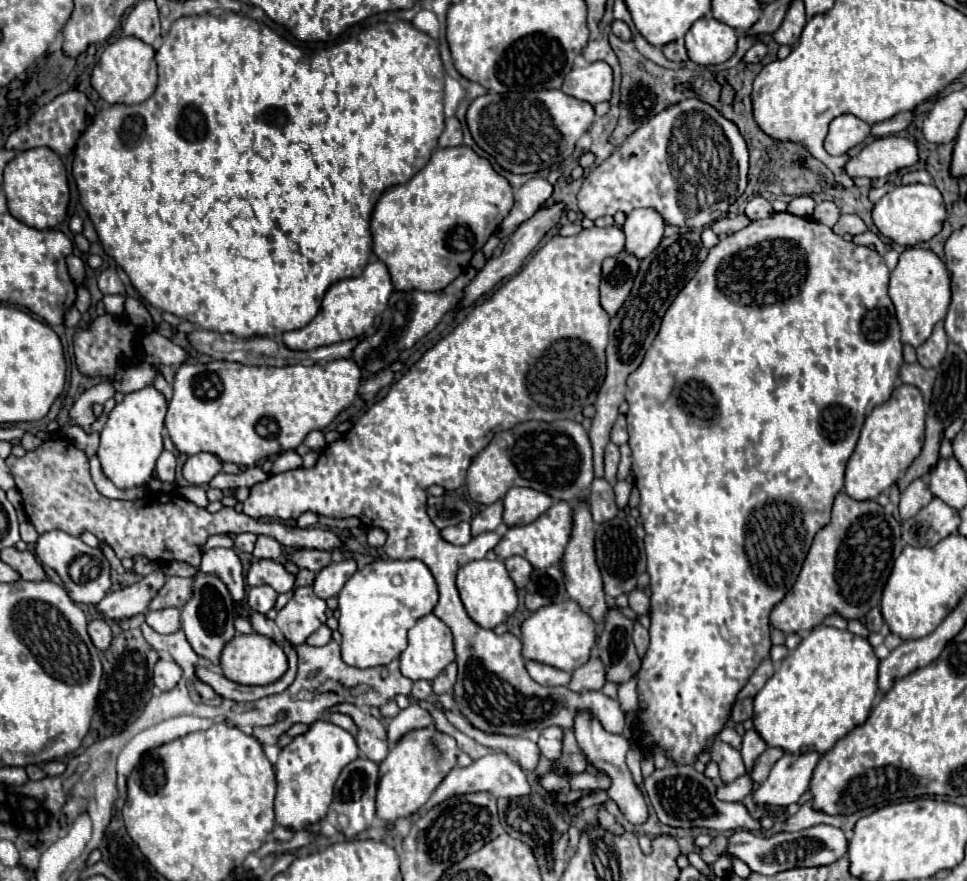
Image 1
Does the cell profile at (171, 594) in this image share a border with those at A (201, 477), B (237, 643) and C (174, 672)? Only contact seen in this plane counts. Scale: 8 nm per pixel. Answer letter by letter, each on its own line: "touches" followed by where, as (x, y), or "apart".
A: apart
B: apart
C: apart

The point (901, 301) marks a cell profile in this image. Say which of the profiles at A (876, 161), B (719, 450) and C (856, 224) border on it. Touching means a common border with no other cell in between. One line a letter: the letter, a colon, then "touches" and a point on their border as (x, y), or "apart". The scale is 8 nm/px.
A: apart
B: touches (894, 308)
C: apart

